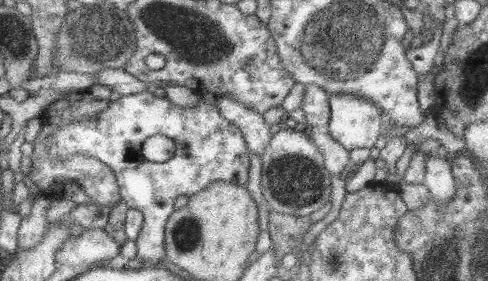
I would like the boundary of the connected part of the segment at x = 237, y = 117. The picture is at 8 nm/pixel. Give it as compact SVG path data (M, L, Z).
M228 95L219 96L218 105L220 105L224 117L235 122L243 131L250 152L262 158L274 133L271 126L264 121L264 115L246 107L240 100L228 97Z

